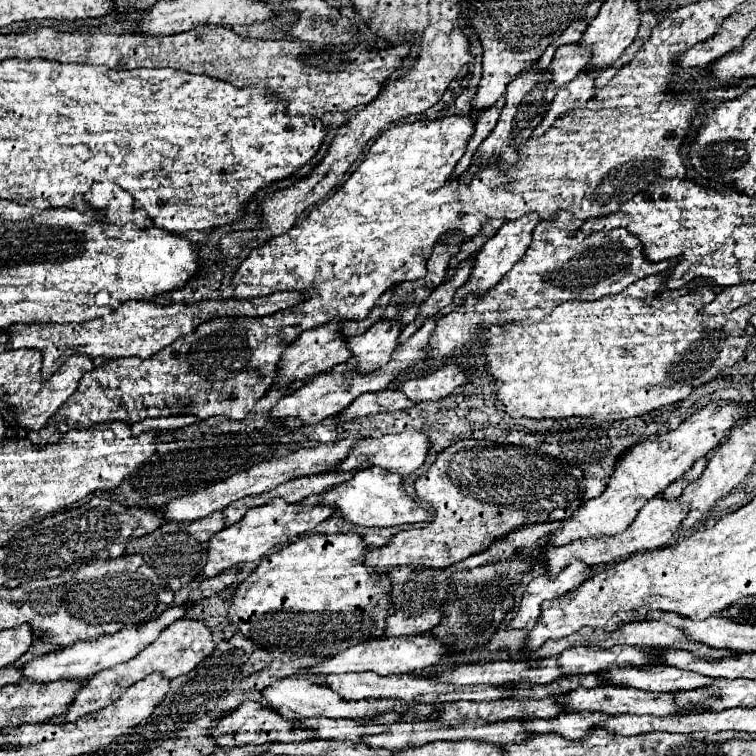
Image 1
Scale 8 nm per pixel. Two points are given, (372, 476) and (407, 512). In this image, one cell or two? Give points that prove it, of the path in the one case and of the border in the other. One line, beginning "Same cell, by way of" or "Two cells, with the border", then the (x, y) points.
Same cell, by way of (388, 496)

